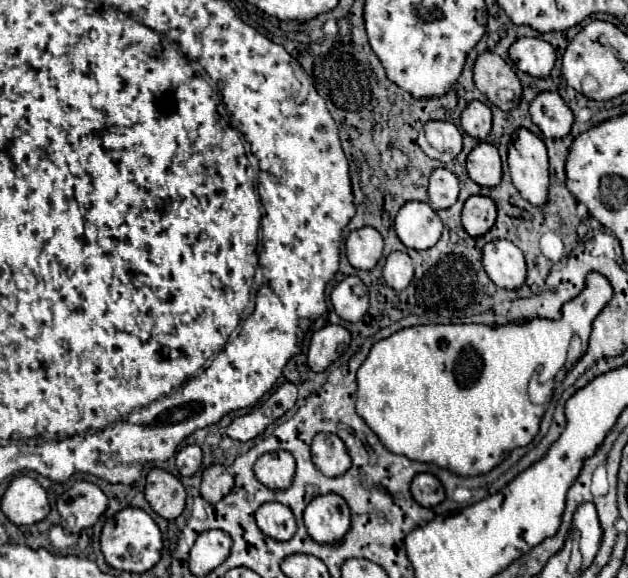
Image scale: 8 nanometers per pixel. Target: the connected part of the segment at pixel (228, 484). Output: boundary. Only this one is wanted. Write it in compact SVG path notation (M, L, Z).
M211 464L209 468L205 468L203 472L203 480L201 480L201 496L215 504L217 500L221 500L225 494L229 494L229 490L233 488L233 474L221 466L221 464Z

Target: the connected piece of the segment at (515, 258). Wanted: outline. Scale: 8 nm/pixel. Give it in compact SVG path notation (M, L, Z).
M497 238L483 248L483 268L501 288L519 288L525 282L523 252L509 240Z

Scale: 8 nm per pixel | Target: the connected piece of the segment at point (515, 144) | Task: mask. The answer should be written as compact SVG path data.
M517 128L513 142L509 142L507 154L511 180L521 196L531 204L545 204L549 186L549 162L545 142L531 130Z

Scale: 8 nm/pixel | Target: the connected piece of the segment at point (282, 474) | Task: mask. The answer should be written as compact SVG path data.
M285 450L267 452L255 462L257 480L271 490L287 488L291 484L293 474L295 474L295 460L291 452Z

